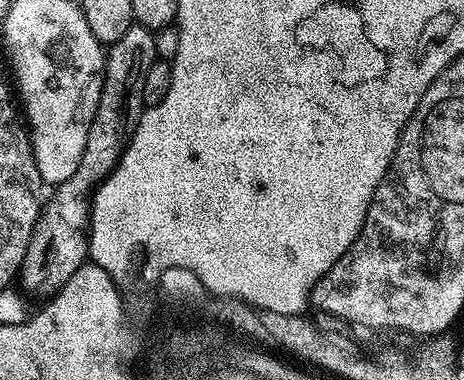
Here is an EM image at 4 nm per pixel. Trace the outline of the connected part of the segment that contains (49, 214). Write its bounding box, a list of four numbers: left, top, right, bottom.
[20,23,159,298]

